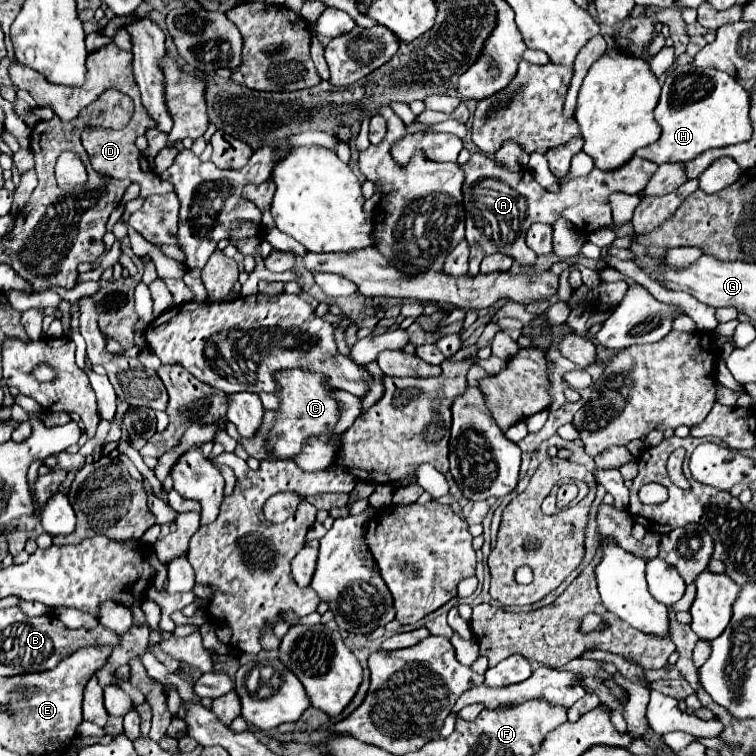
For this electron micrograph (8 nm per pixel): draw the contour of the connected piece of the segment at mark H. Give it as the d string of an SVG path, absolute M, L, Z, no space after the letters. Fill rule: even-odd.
M692 63L678 65L668 71L660 101L654 109L654 121L662 127L662 135L654 145L638 149L636 157L662 165L670 161L690 161L712 147L748 141L752 135L748 107L750 97L746 89L728 73L718 69L696 69Z

